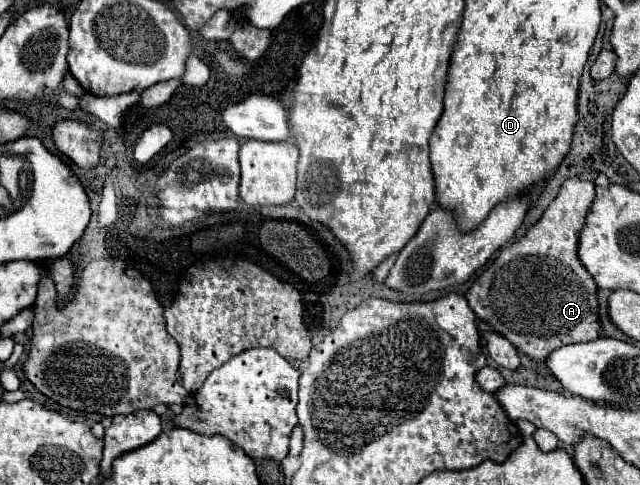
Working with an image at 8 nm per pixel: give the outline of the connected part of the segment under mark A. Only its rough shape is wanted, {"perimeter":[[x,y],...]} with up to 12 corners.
{"perimeter":[[566,180],[468,290],[480,320],[544,362],[600,334],[576,256],[594,182]]}

